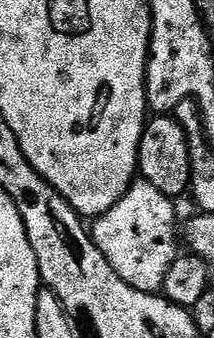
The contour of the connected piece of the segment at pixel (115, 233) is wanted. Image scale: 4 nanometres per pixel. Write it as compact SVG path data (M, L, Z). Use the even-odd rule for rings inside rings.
M136 178L113 209L100 215L93 223L95 243L105 253L109 265L133 289L162 292L169 269L181 254L181 231L175 228L175 207L172 196L161 193L157 185Z

